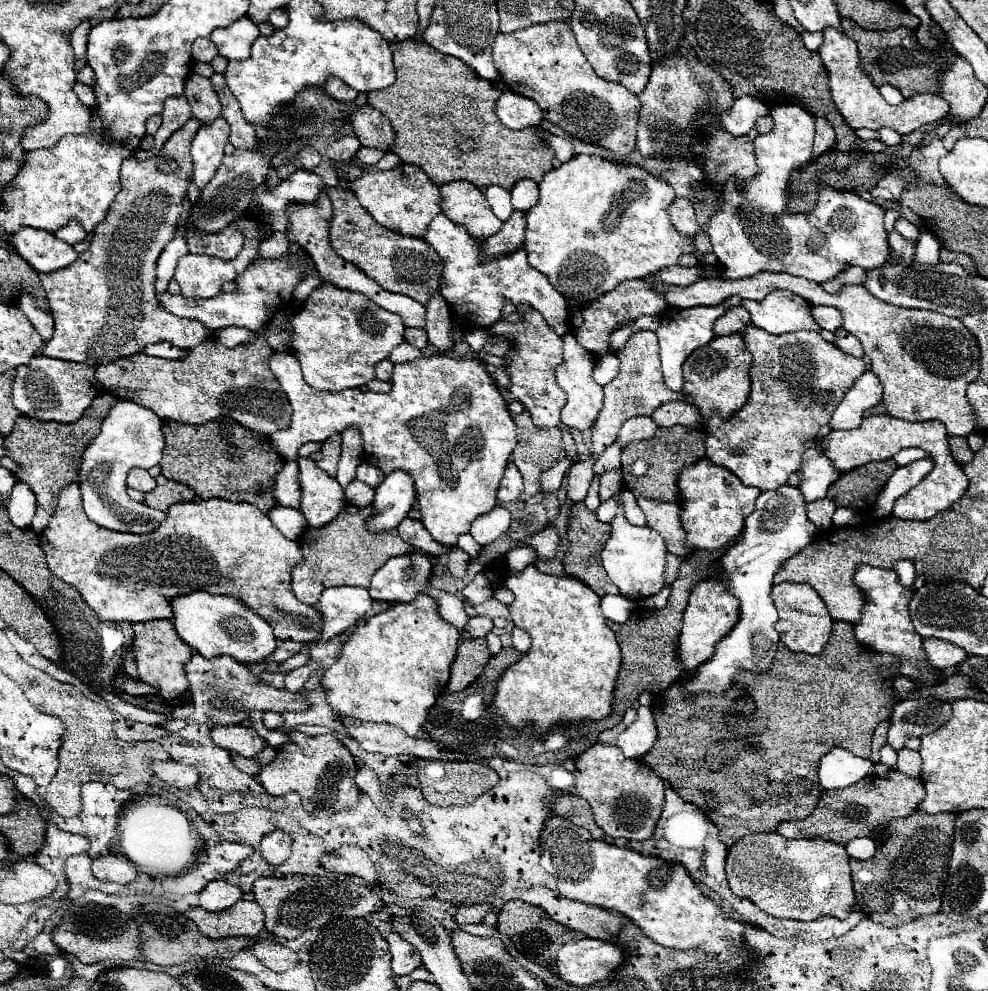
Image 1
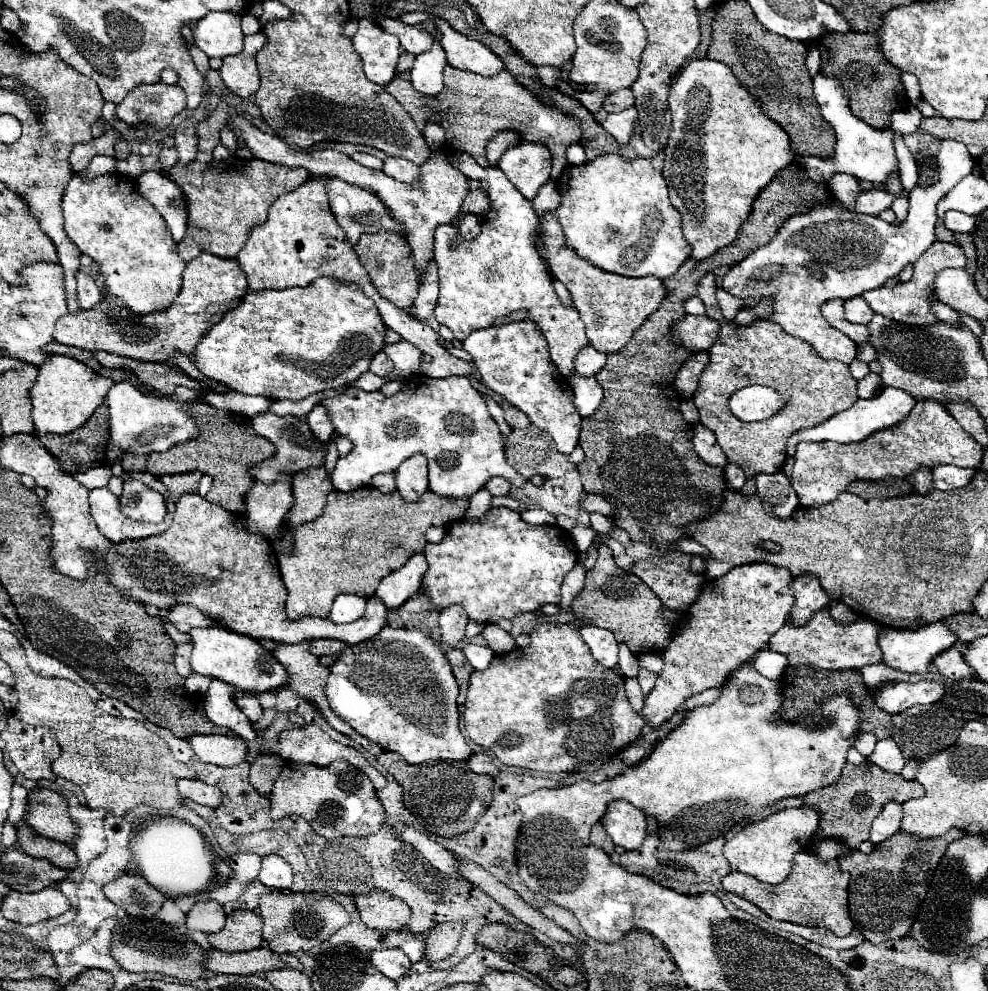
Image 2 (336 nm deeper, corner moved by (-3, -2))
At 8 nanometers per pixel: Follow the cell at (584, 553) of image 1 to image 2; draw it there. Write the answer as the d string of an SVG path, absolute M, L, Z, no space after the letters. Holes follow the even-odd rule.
M607 545L599 547L599 559L591 571L587 571L587 581L583 591L573 599L573 613L583 625L597 625L609 629L617 643L625 643L633 655L665 651L677 631L677 627L661 615L661 599L637 577L619 569L613 561L613 553ZM655 621L655 633L653 633Z

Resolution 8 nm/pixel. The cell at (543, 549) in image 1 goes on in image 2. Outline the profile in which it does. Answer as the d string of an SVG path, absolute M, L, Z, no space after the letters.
M495 507L495 509L489 509L487 517L485 519L461 519L461 521L455 521L447 531L445 531L445 537L441 543L427 543L425 545L425 551L423 555L427 557L427 563L429 563L429 569L427 573L423 575L423 581L421 581L421 593L429 597L429 601L437 607L437 609L445 609L445 607L451 607L451 605L461 605L467 613L467 617L471 621L477 621L477 623L497 623L499 619L513 619L517 613L525 613L525 611L537 611L541 605L545 603L555 603L559 605L561 601L561 583L563 583L563 577L575 567L577 563L577 549L575 549L575 543L573 543L573 537L569 531L565 529L559 529L557 525L529 525L521 519L521 515L517 511L511 511L507 507Z

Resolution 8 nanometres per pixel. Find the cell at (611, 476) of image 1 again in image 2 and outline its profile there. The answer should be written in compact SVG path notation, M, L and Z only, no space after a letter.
M591 513L589 519L591 519L589 525L591 525L591 529L593 529L597 535L605 535L605 533L609 533L609 529L613 527L613 519L609 519L609 517L601 515L601 513Z

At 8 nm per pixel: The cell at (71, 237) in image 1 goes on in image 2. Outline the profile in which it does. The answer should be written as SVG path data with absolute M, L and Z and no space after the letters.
M73 173L63 195L63 219L67 237L79 247L83 255L89 255L97 263L97 273L105 291L113 295L121 307L145 315L167 309L175 301L181 289L185 261L177 255L177 243L173 241L163 217L145 197L139 195L137 179L125 177L121 173L83 179L79 173Z

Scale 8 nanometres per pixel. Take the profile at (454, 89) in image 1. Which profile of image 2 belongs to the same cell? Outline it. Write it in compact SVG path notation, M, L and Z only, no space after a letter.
M447 65L445 67L445 89L435 97L419 95L409 83L407 71L401 75L395 75L395 79L385 89L413 117L419 131L425 129L427 121L439 123L447 131L447 149L467 151L479 165L489 165L485 163L487 141L499 131L515 129L519 135L523 135L523 141L545 143L549 151L553 151L551 179L557 179L561 171L567 167L567 159L565 159L567 147L581 139L579 119L543 105L523 85L519 85L509 71L501 71L493 77L483 77L483 75L473 75L469 71L457 71Z

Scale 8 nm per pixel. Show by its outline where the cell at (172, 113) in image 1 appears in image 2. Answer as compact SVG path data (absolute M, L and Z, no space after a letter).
M141 83L117 105L117 117L133 125L151 125L155 129L167 129L177 113L187 107L185 93L179 85L165 83Z

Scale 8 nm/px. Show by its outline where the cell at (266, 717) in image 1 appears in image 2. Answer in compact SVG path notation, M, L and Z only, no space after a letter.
M233 695L233 701L237 703L237 707L239 707L253 723L263 717L263 709L261 709L261 705L259 705L259 701L257 701L255 695Z

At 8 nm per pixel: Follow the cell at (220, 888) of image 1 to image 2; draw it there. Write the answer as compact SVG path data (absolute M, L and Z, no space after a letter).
M199 901L187 913L187 929L201 931L205 935L217 933L225 925L225 911L217 901Z

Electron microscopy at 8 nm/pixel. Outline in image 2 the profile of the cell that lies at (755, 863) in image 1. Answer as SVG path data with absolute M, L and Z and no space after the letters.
M801 851L795 855L793 869L789 877L779 883L779 885L765 885L751 875L743 873L729 873L721 881L725 891L731 891L759 909L763 909L769 917L779 919L779 921L791 921L799 925L811 925L811 927L827 927L831 929L837 937L845 937L851 933L853 923L849 919L849 909L847 909L847 885L849 885L849 875L839 869L837 859L831 861L821 861L815 853Z

